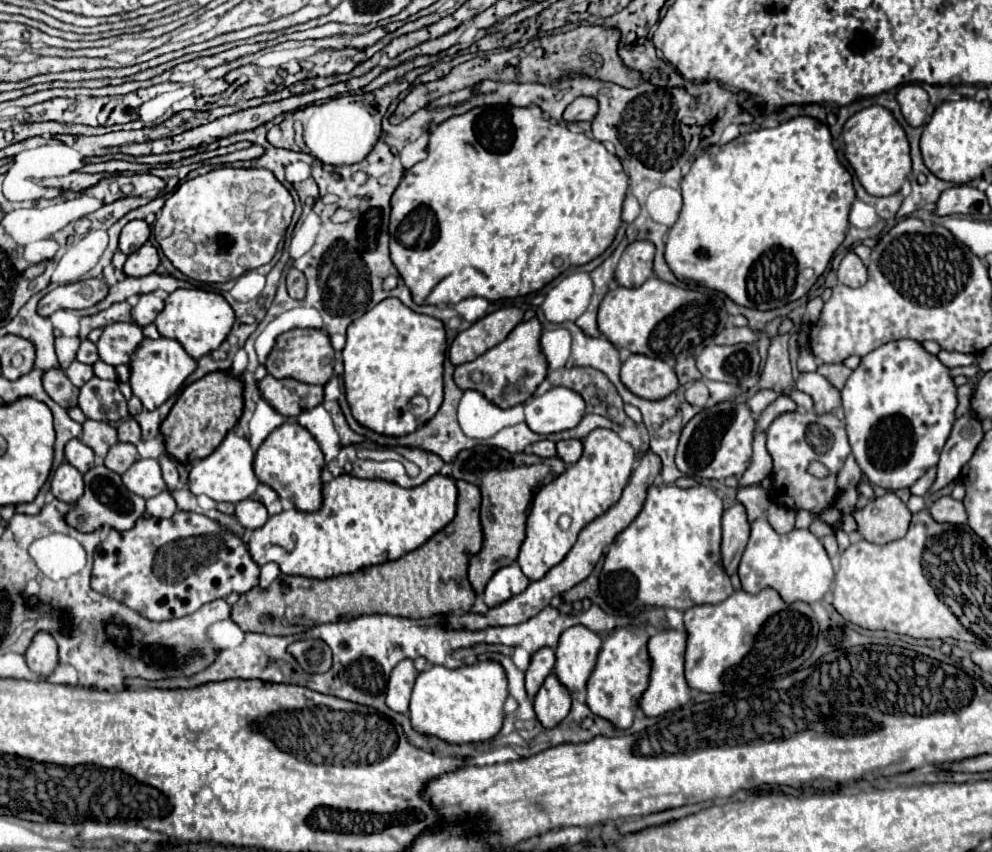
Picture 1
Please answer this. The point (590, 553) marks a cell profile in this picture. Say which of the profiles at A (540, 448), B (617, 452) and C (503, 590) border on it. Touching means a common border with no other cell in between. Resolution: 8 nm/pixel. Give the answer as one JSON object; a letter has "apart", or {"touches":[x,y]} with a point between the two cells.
{"A":"apart","B":{"touches":[589,523]},"C":{"touches":[510,597]}}

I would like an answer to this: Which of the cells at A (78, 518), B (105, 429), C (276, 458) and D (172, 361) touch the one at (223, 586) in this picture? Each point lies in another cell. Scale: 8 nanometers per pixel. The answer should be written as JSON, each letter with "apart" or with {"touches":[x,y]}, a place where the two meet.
{"A":{"touches":[128,529]},"B":"apart","C":"apart","D":"apart"}

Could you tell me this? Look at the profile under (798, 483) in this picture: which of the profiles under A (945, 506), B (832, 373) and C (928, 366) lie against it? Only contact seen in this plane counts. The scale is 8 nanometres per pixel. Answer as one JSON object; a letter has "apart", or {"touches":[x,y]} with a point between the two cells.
{"A":"apart","B":"apart","C":{"touches":[847,434]}}

